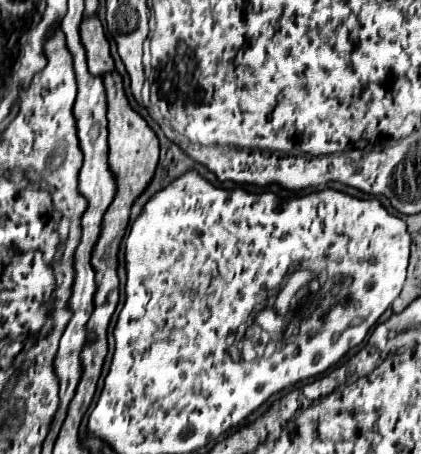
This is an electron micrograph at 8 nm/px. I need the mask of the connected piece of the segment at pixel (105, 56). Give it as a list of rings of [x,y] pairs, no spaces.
[[[97,16],[83,18],[81,22],[81,42],[87,50],[87,66],[93,76],[105,76],[115,70],[113,58],[109,54],[109,42],[105,38],[103,26]]]

